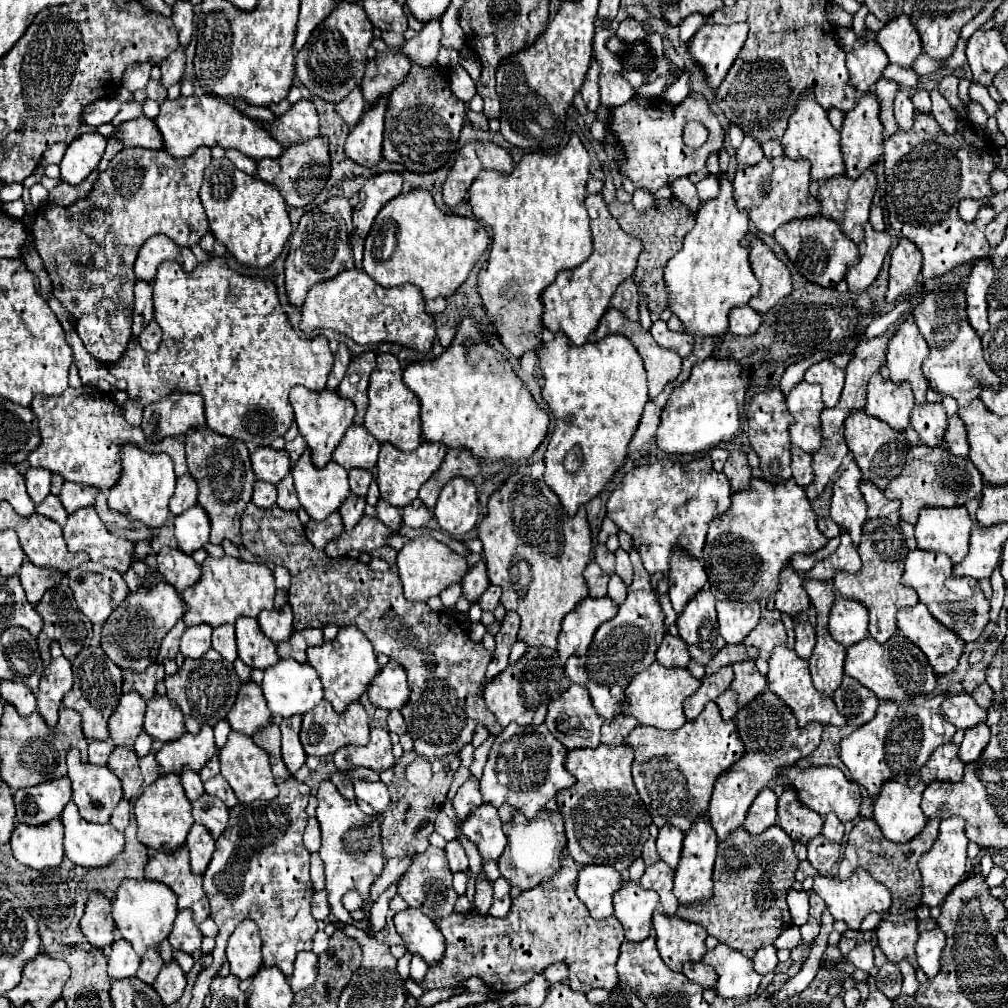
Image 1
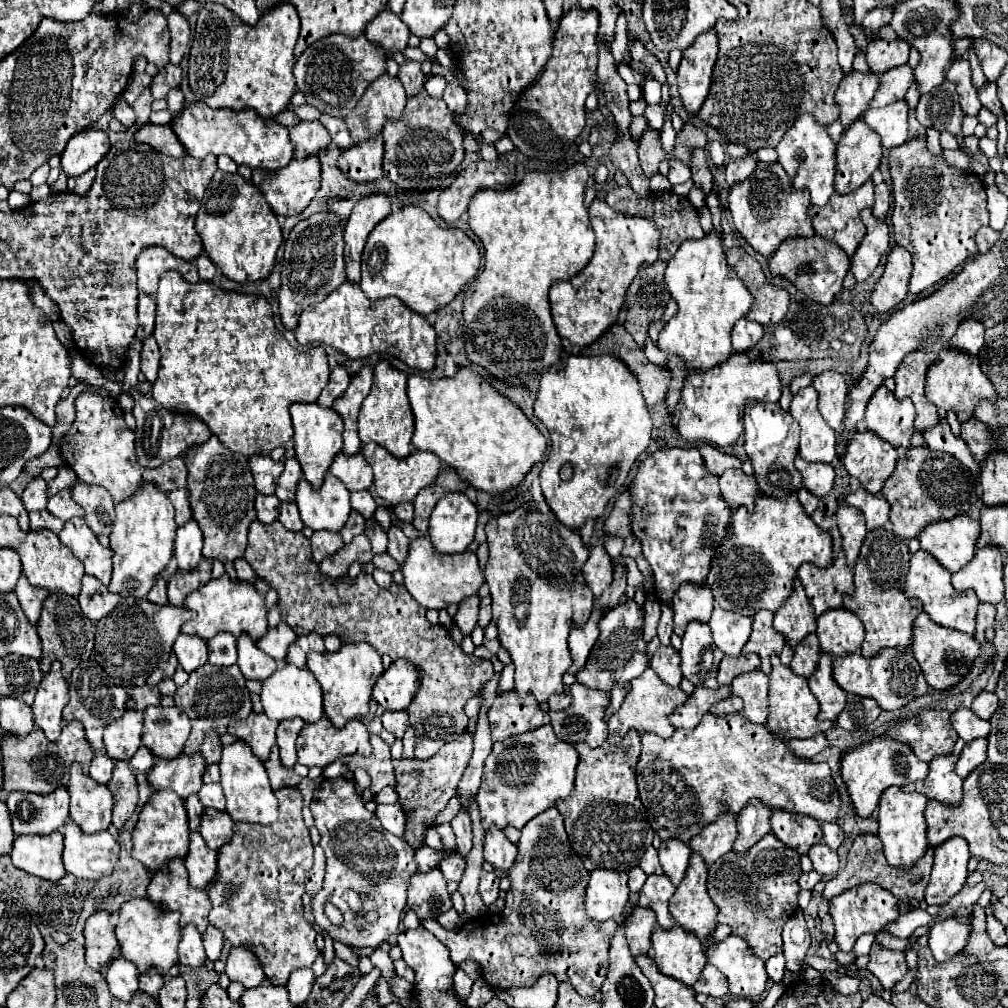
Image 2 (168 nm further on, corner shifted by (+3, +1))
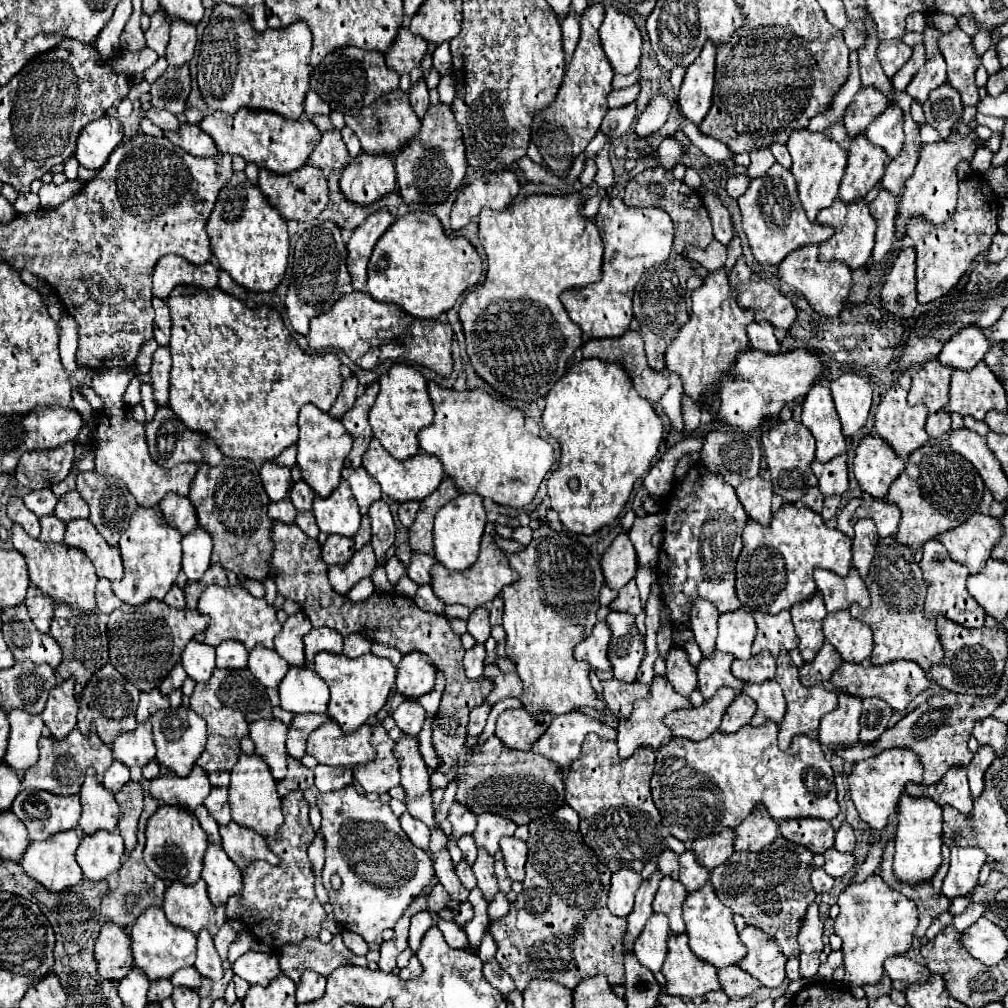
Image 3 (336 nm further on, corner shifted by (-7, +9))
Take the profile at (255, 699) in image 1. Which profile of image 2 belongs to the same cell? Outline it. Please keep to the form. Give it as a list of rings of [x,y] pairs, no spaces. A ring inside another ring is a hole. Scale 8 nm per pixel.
[[[255,712],[247,720],[229,726],[229,734],[243,740],[261,762],[269,758],[269,752],[275,746],[275,730],[277,722],[271,722],[265,714]]]

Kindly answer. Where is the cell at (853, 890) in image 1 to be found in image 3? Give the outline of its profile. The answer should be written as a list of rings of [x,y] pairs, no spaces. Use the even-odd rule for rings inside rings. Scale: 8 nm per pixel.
[[[879,874],[869,876],[861,884],[847,886],[839,894],[839,916],[835,918],[835,934],[843,940],[845,986],[857,988],[879,982],[883,962],[889,956],[905,954],[911,948],[913,930],[917,926],[917,906],[901,892],[889,888]]]

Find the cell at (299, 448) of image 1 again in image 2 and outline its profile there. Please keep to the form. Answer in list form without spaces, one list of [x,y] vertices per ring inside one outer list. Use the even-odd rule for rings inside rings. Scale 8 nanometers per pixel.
[[[289,458],[285,460],[285,470],[279,478],[279,484],[277,484],[277,498],[281,502],[293,502],[295,500],[295,490],[297,490],[297,484],[301,482],[301,468],[299,468],[299,462],[295,458]]]

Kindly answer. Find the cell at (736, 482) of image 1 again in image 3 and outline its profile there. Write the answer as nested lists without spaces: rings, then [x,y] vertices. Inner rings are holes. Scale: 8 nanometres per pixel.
[[[755,476],[749,480],[743,480],[737,486],[737,496],[739,502],[743,504],[745,512],[749,514],[751,520],[757,520],[761,524],[771,522],[771,496],[773,496],[773,486],[769,480]]]

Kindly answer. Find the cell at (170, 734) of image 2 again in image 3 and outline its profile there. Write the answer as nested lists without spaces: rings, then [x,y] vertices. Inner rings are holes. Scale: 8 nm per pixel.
[[[179,706],[179,708],[167,708],[161,712],[155,712],[151,716],[153,724],[153,740],[157,746],[157,762],[163,766],[163,770],[171,770],[177,776],[187,776],[197,762],[199,754],[205,750],[205,740],[207,740],[207,726],[197,712],[193,712],[189,706]]]

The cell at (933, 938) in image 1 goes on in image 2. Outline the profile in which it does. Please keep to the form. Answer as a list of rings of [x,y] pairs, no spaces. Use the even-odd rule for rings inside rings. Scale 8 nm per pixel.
[[[953,918],[937,922],[931,926],[929,932],[929,948],[939,962],[947,962],[953,956],[961,954],[969,942],[971,926],[959,924]]]

